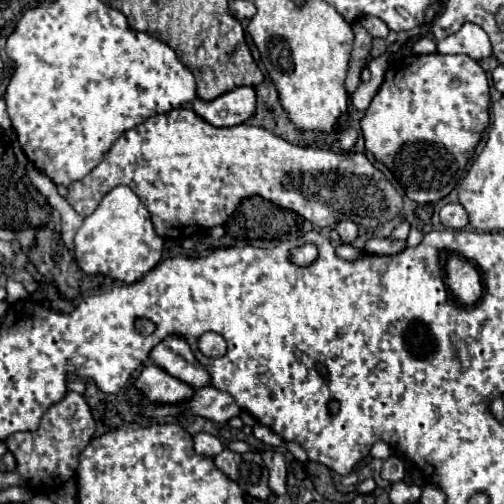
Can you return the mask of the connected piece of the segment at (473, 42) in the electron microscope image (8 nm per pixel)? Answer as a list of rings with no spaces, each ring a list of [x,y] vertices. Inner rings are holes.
[[[464,23],[462,29],[438,41],[438,53],[464,53],[480,61],[492,55],[492,45],[486,31],[476,23]]]

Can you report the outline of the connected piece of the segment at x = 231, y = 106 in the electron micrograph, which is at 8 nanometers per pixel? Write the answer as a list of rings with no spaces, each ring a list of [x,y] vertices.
[[[238,87],[228,91],[214,101],[196,99],[192,109],[214,127],[234,127],[248,121],[256,111],[256,91],[254,87]]]

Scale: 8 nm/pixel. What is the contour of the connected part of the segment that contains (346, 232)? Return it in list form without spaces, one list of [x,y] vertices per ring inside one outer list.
[[[340,221],[336,225],[336,231],[338,231],[338,235],[340,235],[340,239],[344,243],[352,243],[356,239],[356,235],[358,235],[358,227],[352,221]]]

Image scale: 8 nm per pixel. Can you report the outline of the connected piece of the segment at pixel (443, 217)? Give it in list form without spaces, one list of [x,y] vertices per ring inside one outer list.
[[[448,203],[440,209],[440,221],[444,227],[462,229],[468,225],[468,213],[460,203]]]

